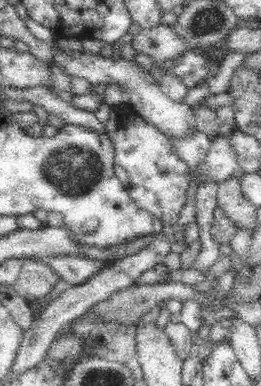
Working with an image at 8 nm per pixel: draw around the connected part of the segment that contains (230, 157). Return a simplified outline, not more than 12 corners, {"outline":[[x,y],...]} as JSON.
{"outline":[[216,136],[188,172],[186,201],[178,226],[196,218],[202,183],[220,184],[237,175],[225,136]]}

